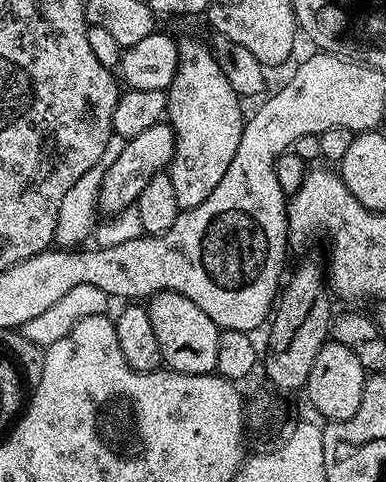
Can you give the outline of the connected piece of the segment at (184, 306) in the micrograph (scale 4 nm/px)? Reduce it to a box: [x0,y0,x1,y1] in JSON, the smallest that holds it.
[146,292,221,376]

